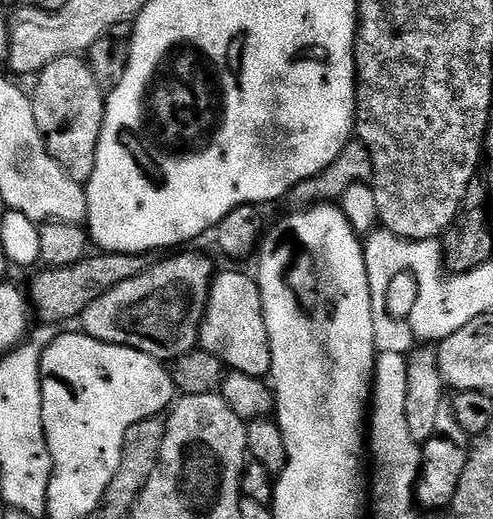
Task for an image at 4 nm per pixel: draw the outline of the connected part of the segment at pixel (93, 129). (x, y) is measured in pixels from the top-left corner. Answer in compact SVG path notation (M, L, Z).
M82 56L56 58L43 72L37 73L38 85L32 91L32 103L36 114L36 126L44 138L46 148L60 162L60 166L80 185L85 185L96 170L96 150L100 142L104 118L106 117L107 93L96 82L89 63Z

